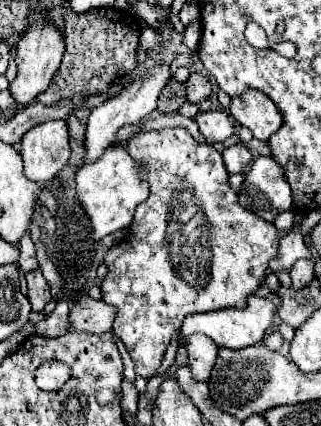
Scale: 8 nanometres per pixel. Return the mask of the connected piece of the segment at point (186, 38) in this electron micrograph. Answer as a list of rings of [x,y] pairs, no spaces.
[[[192,20],[186,28],[184,28],[184,34],[182,34],[182,42],[188,50],[196,50],[198,48],[198,42],[200,42],[200,36],[202,36],[202,24],[200,20]]]

